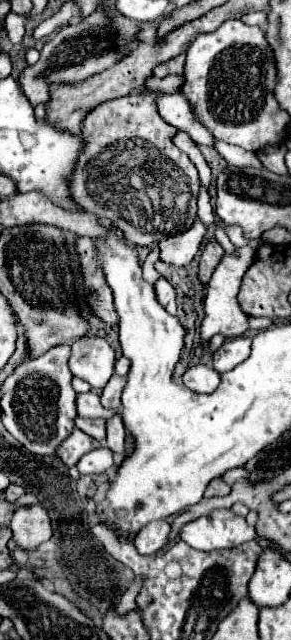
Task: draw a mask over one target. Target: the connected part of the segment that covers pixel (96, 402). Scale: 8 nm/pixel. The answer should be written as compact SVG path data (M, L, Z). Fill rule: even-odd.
M82 393L76 397L76 405L78 405L78 415L80 417L112 417L116 411L110 411L110 409L104 409L100 405L100 397L96 393Z

